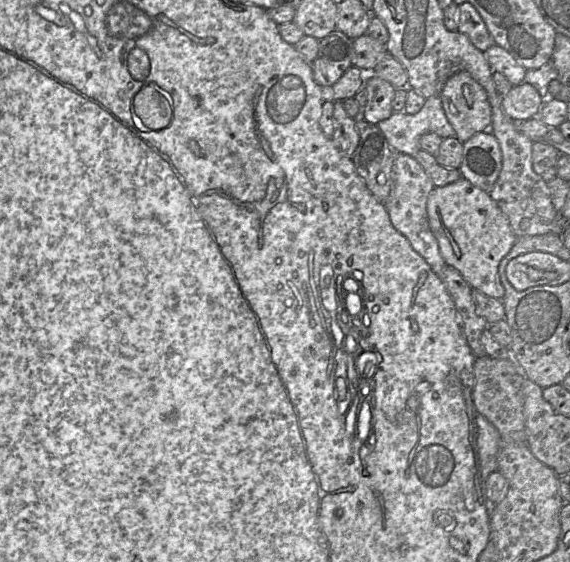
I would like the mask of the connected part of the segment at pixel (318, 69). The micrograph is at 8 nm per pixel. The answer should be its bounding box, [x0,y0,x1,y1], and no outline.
[311,29,353,88]

